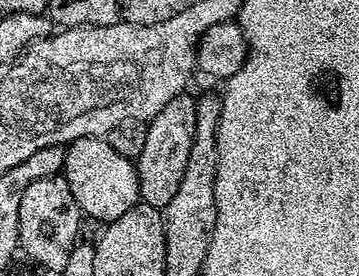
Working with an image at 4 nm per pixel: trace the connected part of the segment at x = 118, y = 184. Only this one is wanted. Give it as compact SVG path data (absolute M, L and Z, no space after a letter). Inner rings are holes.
M84 137L67 145L62 177L83 215L102 224L119 219L141 201L135 163L113 151L103 137Z

